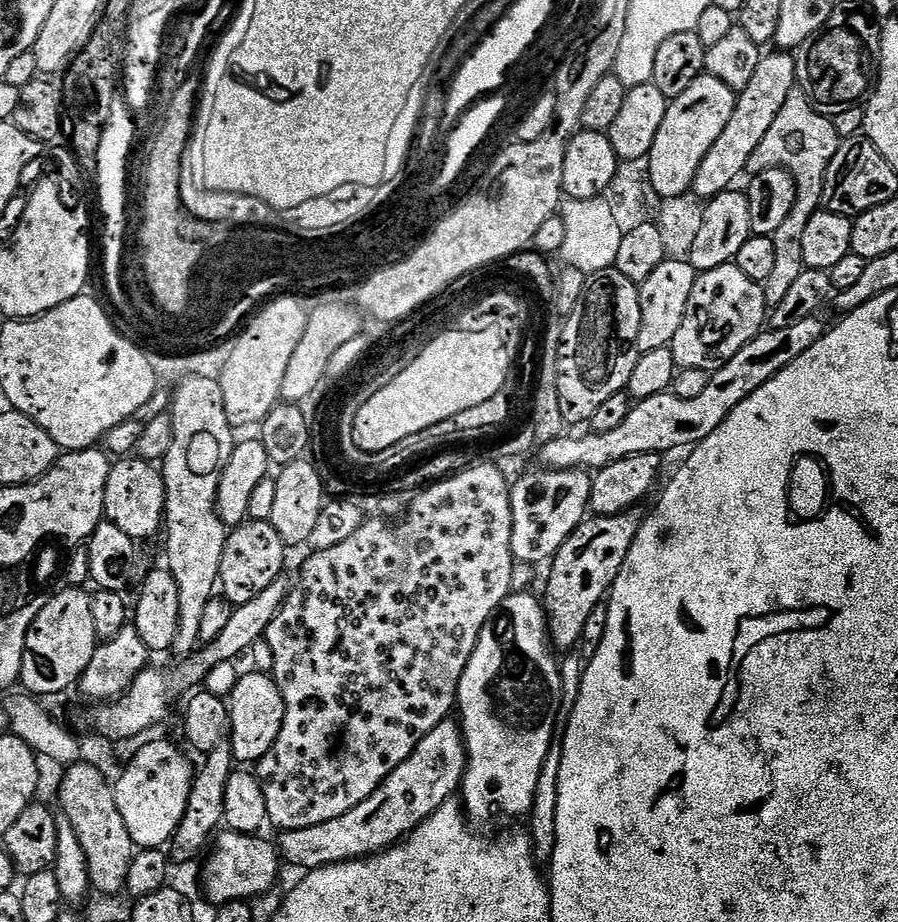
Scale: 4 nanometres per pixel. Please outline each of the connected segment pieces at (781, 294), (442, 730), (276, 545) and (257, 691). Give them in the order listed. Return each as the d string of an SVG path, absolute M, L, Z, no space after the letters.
M797 86L790 90L790 98L786 98L782 110L778 110L778 118L774 118L770 130L766 130L766 138L762 138L758 150L750 154L749 173L785 168L796 183L794 210L790 210L786 222L782 222L782 226L778 226L778 230L771 236L774 242L774 254L778 254L778 258L774 261L774 270L770 278L762 285L764 301L769 306L780 304L782 298L786 298L790 286L794 286L798 274L802 274L805 270L802 258L802 234L810 218L814 218L814 214L821 211L826 174L834 154L840 149L841 139L841 136L834 130L831 119L822 115L809 102L808 95Z
M452 718L442 721L418 742L414 754L395 768L366 802L354 806L354 810L342 814L342 818L330 818L330 822L302 830L281 831L278 851L283 863L311 870L347 860L362 860L393 848L461 791L467 768L468 754L459 723Z
M248 520L228 533L228 541L222 554L222 566L218 581L219 591L232 605L239 606L258 598L262 590L270 586L285 571L286 545L278 538L278 530L267 520Z
M248 670L234 686L232 695L227 697L230 745L232 752L241 760L241 765L255 765L272 749L284 725L285 706L275 679L266 673Z

